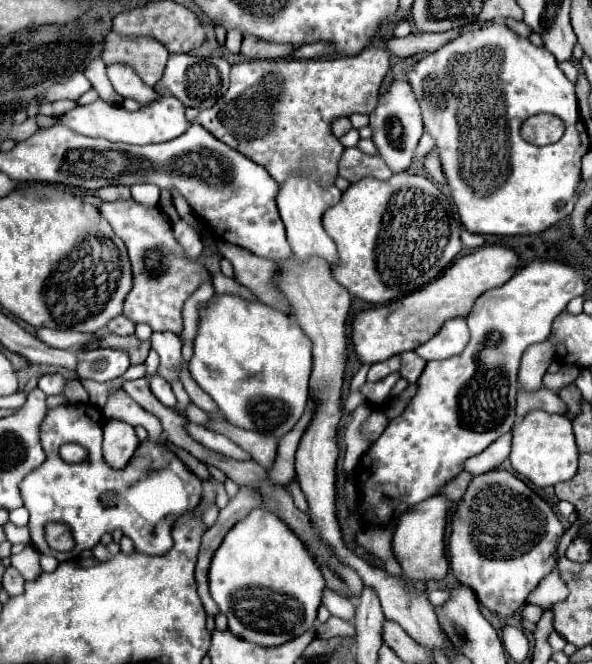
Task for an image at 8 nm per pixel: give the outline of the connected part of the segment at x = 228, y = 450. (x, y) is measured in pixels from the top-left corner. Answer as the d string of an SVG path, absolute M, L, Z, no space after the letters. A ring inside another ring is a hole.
M187 423L187 431L193 439L197 439L199 443L203 443L205 447L213 449L213 451L219 451L227 457L233 457L233 459L239 459L239 461L247 461L251 459L251 455L247 451L243 451L241 447L237 447L231 439L227 439L225 435L219 435L219 433L213 433L201 425L195 425L195 423Z

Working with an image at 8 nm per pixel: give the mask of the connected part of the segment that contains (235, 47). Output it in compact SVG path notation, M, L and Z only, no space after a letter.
M229 31L226 34L225 47L232 54L240 53L242 35L238 31Z

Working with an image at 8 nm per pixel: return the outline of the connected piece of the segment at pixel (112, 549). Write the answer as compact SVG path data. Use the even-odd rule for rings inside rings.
M97 543L93 547L93 555L99 559L99 561L107 561L111 559L113 555L119 553L119 545L117 543L109 543L109 545L103 545L103 543Z

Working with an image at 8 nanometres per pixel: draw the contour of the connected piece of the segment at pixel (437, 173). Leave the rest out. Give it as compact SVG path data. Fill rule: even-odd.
M431 151L431 153L425 157L425 169L427 169L427 173L431 175L431 179L435 179L439 185L445 185L445 175L443 175L443 171L441 171L437 151Z

